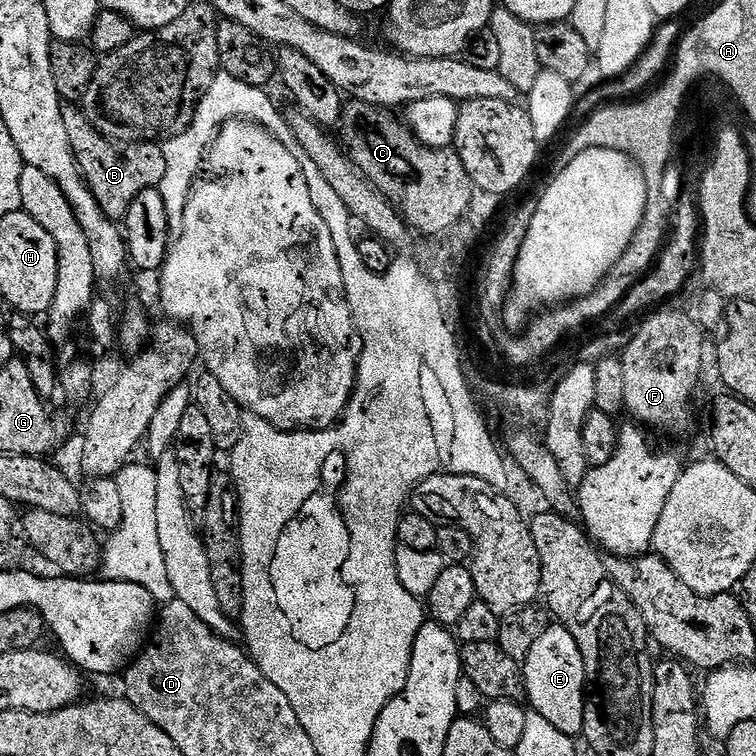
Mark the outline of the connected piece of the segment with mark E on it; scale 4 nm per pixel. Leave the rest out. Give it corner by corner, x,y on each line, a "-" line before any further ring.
559,622
553,623
534,642
530,654
522,661
524,669
524,691
531,711
542,714
546,722
551,722
562,734
579,737
584,730
584,698
586,681
582,650
574,642
574,634
566,630

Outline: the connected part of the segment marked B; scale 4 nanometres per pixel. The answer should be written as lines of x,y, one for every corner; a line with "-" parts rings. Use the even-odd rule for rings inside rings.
61,107
62,122
66,122
66,135
78,162
84,180
90,186
102,214
112,220
122,222
130,210
130,202
142,194
142,190
159,188
162,178
166,178
166,154
159,143
123,144
107,140
86,118
83,107

